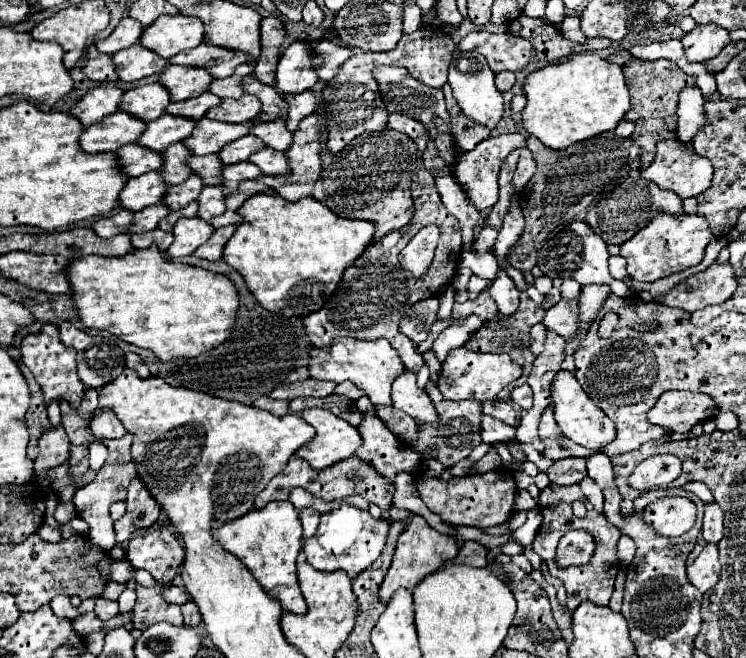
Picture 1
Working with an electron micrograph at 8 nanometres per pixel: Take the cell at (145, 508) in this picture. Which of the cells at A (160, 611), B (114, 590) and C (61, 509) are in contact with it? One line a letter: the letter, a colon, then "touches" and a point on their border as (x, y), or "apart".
A: apart
B: apart
C: apart

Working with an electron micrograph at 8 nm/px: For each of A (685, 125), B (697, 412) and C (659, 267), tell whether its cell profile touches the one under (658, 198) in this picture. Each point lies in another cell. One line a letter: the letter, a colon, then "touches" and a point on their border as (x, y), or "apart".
A: apart
B: apart
C: touches (648, 222)

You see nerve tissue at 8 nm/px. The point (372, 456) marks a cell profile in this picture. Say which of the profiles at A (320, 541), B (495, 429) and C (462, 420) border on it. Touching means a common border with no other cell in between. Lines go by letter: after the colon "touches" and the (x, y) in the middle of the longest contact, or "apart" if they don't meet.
A: apart
B: apart
C: touches (416, 452)

